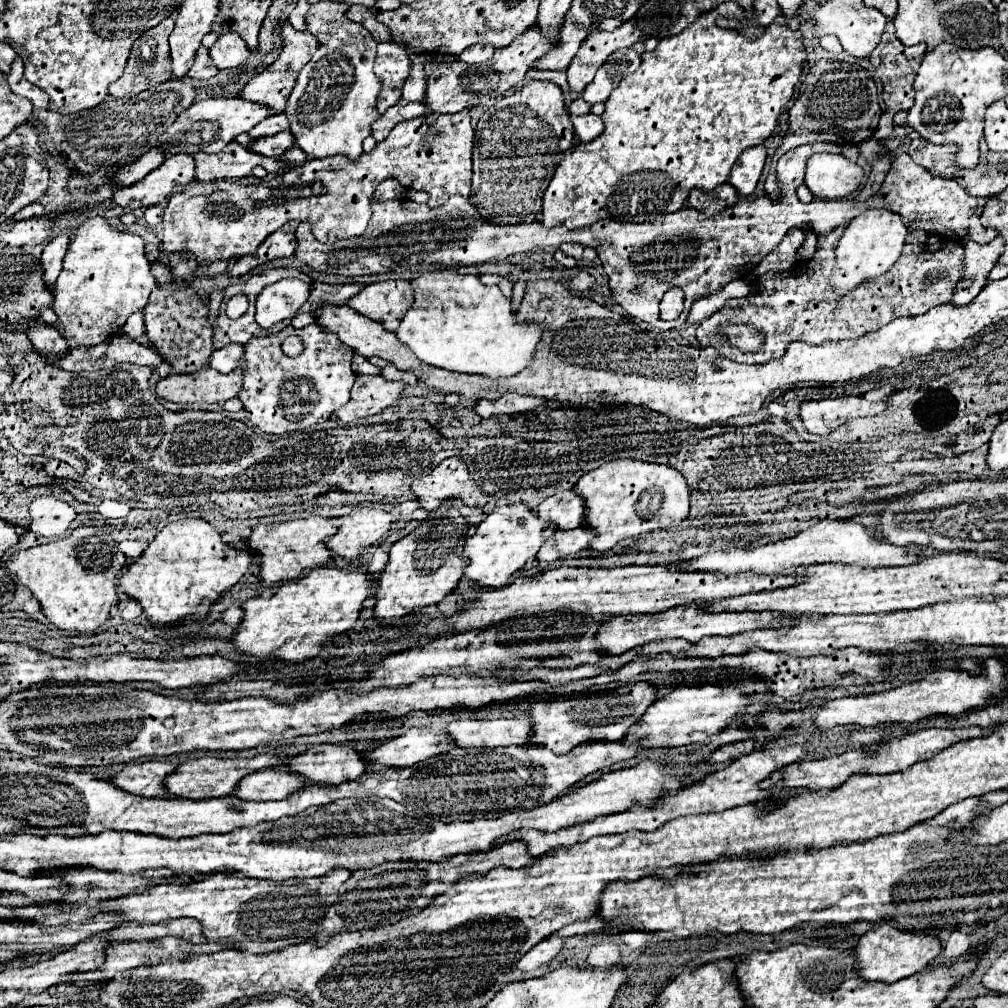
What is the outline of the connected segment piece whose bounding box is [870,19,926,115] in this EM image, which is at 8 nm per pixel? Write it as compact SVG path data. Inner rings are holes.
M888 19L886 23L886 31L882 35L882 41L878 45L878 49L874 49L874 53L870 55L870 63L874 65L876 69L876 75L880 77L882 81L882 87L884 87L884 103L886 103L886 111L890 115L898 113L898 111L908 111L912 105L914 105L914 77L916 77L916 71L920 67L920 61L926 53L926 45L916 45L916 47L906 47L898 41L898 37L894 35L894 25L892 21Z

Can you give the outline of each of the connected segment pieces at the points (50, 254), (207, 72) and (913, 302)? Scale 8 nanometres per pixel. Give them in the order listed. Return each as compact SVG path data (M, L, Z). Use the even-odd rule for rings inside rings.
M58 235L56 239L52 239L46 249L42 251L42 257L40 257L40 263L42 263L42 269L44 269L44 285L50 289L56 281L56 277L60 275L62 271L62 259L68 251L68 235Z
M200 47L198 53L196 53L196 61L194 65L190 67L188 71L188 77L190 79L210 79L218 73L218 67L214 65L214 61L210 59L208 55L208 49L206 47Z
M846 225L836 227L828 235L818 237L820 253L804 265L804 271L796 271L796 267L788 271L766 273L750 283L750 293L742 299L730 299L720 311L698 325L698 343L700 347L714 347L722 357L736 363L768 363L770 359L778 359L786 353L788 343L806 341L810 345L820 345L832 339L858 339L868 331L876 331L882 325L890 323L898 317L914 317L924 315L932 307L944 305L952 299L956 283L964 277L964 247L958 241L940 241L936 245L904 245L904 251L896 265L878 277L856 289L852 295L838 297L832 293L828 281L830 271L834 267L834 249L836 241L842 235ZM930 269L942 269L950 273L946 281L936 281L930 289L920 289L926 273ZM722 323L744 323L766 335L766 349L758 353L738 353L722 341L722 337L714 335Z

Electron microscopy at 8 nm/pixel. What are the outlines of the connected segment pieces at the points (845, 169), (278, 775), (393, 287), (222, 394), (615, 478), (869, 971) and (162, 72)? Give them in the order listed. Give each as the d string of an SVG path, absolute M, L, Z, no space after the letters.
M816 153L806 165L806 187L818 199L850 197L864 179L864 169L842 155Z
M274 767L246 775L232 795L240 797L242 801L280 801L282 797L294 793L294 789L300 789L304 783L306 781L294 777L294 773L290 775L288 769Z
M378 281L366 285L348 305L358 313L382 323L388 331L396 329L406 311L412 307L414 291L408 281Z
M204 367L194 375L168 375L156 383L156 395L172 403L220 403L242 389L242 369L228 375Z
M618 459L584 473L576 483L576 493L584 501L584 525L598 535L590 541L590 549L606 553L618 541L646 531L678 527L688 517L690 491L682 473L668 465L650 465L632 459Z
M878 925L860 937L856 945L856 953L858 953L856 961L858 961L860 977L864 977L866 981L896 983L928 967L928 963L942 953L942 943L938 937L926 937L914 931L902 931L890 925Z
M166 17L162 23L158 23L154 29L148 29L138 41L132 45L132 53L128 59L128 65L122 73L122 77L110 85L108 93L112 97L134 97L142 91L150 91L156 85L172 79L172 65L170 65L170 45L168 45L168 33L174 29L174 19Z

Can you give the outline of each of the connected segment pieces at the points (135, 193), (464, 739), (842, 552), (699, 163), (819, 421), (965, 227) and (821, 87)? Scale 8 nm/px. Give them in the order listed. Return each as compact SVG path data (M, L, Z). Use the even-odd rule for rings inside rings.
M178 153L168 157L158 169L148 173L144 179L136 181L130 187L116 191L116 203L124 209L140 209L162 203L172 195L174 185L188 185L194 181L194 157Z
M456 719L446 727L456 747L524 745L530 739L528 719Z
M822 521L796 537L768 543L762 547L748 549L728 549L728 551L710 551L698 559L678 563L680 569L696 569L696 571L712 571L722 575L734 573L788 573L792 567L800 565L818 565L818 563L846 563L846 565L862 565L862 567L890 567L890 565L912 565L922 555L920 545L898 547L888 543L884 537L876 533L874 527L866 527L854 521Z
M706 13L706 17L700 17L698 23L694 21L694 25L690 25L690 29L684 29L680 35L674 37L666 37L658 43L658 47L654 51L646 51L642 55L642 63L640 67L628 75L608 97L606 101L606 111L602 113L602 121L604 121L604 133L600 137L596 137L590 143L580 143L576 147L572 147L570 151L564 153L562 161L556 167L556 173L544 193L544 205L542 205L542 225L546 227L556 227L556 225L566 225L568 229L580 229L580 227L588 227L600 219L614 219L614 221L640 221L640 217L644 215L664 215L664 213L674 213L678 209L684 207L688 195L692 189L702 189L704 193L710 193L714 187L722 185L728 181L730 177L730 169L732 165L738 161L738 157L742 155L742 151L750 145L760 145L764 143L776 123L778 123L778 115L782 113L784 105L790 101L794 85L800 79L802 67L806 63L806 51L802 45L802 35L800 31L792 31L787 25L787 19L780 15L772 23L766 27L764 35L756 41L744 39L742 35L738 35L736 31L726 31L720 29L716 23L716 13Z
M842 397L842 399L822 399L804 401L800 405L800 419L804 429L814 435L830 435L838 425L856 417L878 415L886 409L884 401L868 403L864 397Z
M898 153L896 161L880 189L880 193L872 195L868 203L878 209L890 209L898 213L906 227L910 229L924 229L930 235L946 235L952 231L956 239L964 239L970 235L976 243L988 243L996 233L984 229L980 225L980 213L986 205L986 197L972 197L966 193L954 179L942 179L930 175L924 167L916 165L906 153Z
M822 59L810 69L800 91L798 101L790 109L790 125L776 149L774 161L802 143L830 141L838 145L860 145L862 141L872 139L882 111L878 105L876 83L864 67Z

